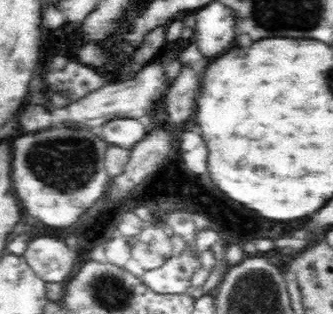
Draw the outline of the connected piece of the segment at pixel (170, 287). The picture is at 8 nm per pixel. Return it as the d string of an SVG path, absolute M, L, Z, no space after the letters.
M182 250L179 255L166 260L166 263L154 271L146 271L142 277L142 283L152 291L160 294L187 293L191 286L192 275L200 267L201 262L195 259L195 255Z

